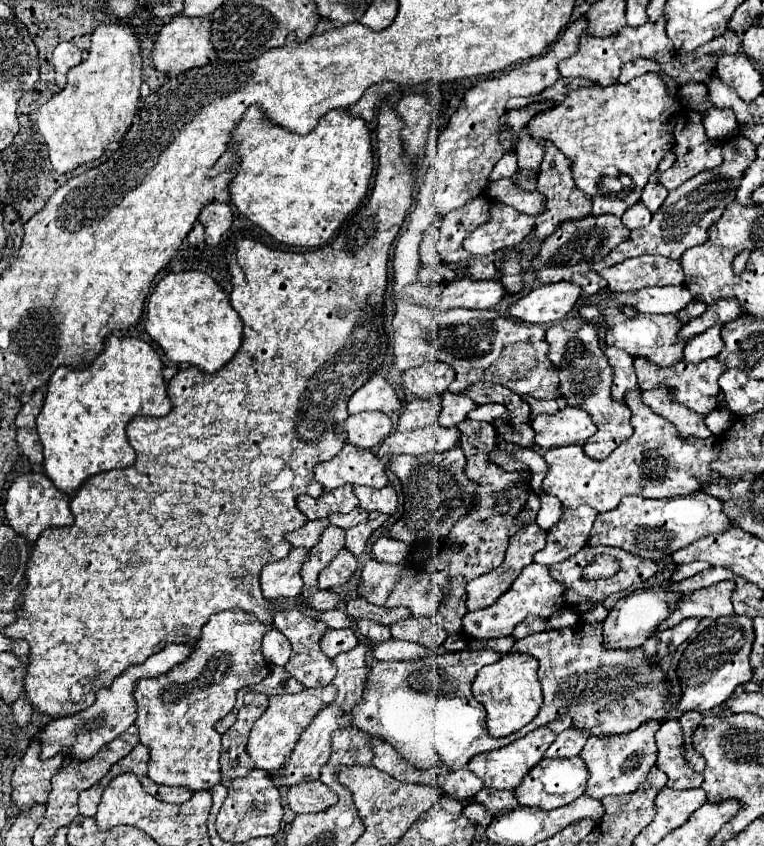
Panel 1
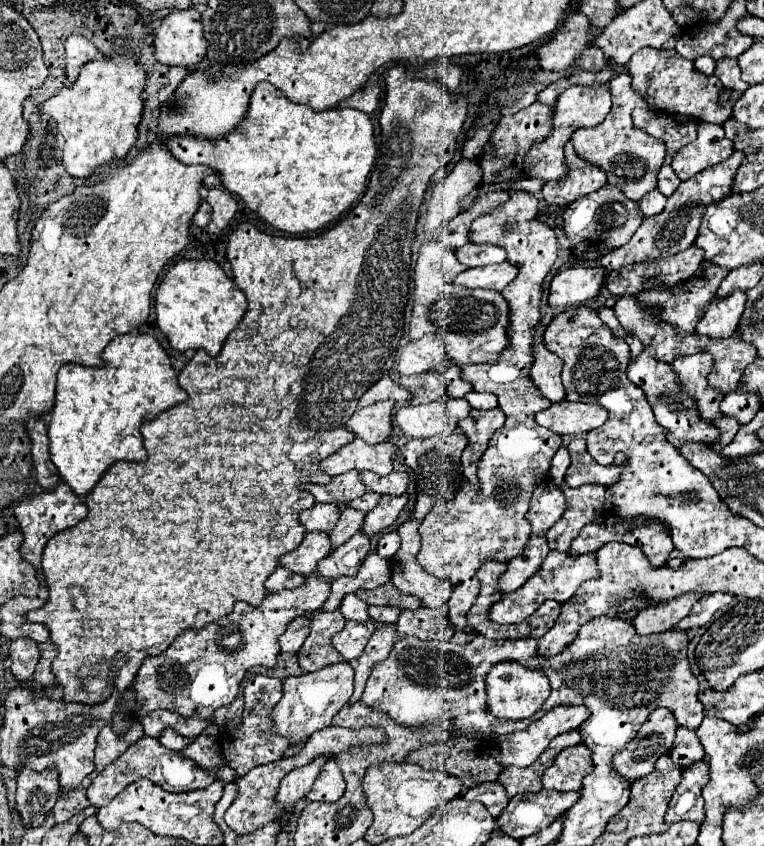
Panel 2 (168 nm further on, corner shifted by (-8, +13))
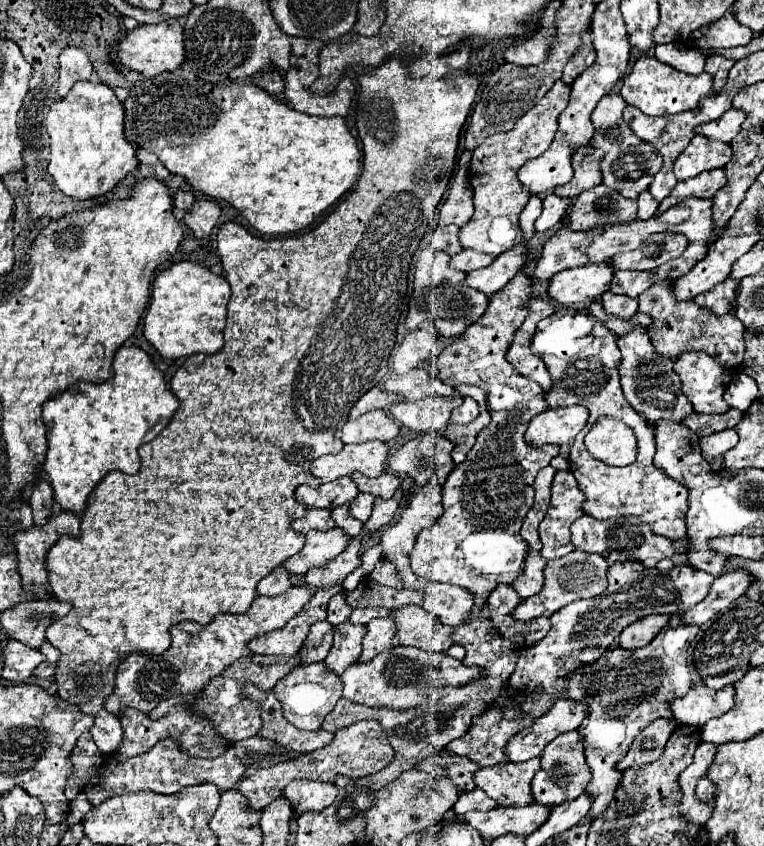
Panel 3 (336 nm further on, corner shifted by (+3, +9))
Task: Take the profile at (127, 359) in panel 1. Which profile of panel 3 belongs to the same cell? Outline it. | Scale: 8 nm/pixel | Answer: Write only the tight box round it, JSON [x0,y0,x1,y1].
[43,346,179,514]

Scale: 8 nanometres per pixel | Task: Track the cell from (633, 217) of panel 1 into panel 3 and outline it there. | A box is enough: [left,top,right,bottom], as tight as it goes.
[637,190,657,220]

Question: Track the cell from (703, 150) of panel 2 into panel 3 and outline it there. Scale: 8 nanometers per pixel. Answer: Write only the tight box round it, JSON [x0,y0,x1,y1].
[673,136,731,182]

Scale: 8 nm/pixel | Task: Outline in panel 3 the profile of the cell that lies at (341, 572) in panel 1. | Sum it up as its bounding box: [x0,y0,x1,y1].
[305,538,361,588]

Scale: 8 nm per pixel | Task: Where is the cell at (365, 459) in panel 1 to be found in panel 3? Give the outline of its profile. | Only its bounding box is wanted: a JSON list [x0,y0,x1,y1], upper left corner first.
[311,440,387,482]

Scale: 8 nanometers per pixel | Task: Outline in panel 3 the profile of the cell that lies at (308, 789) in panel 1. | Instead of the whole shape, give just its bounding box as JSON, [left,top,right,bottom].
[283,780,337,814]

